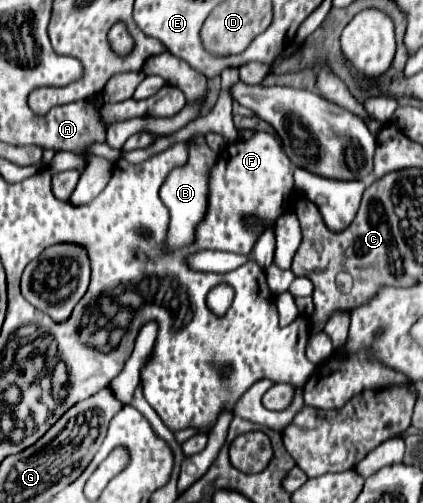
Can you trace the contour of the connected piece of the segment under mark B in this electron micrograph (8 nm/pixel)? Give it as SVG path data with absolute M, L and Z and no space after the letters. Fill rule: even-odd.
M199 135L191 137L187 141L187 147L189 147L187 165L181 169L175 169L169 175L169 179L165 181L165 185L161 187L161 199L171 213L171 223L169 223L169 231L167 231L167 245L171 249L185 247L195 239L195 227L203 219L205 209L207 209L207 177L216 162L216 159L211 159L211 149L207 147L205 137L199 137Z

